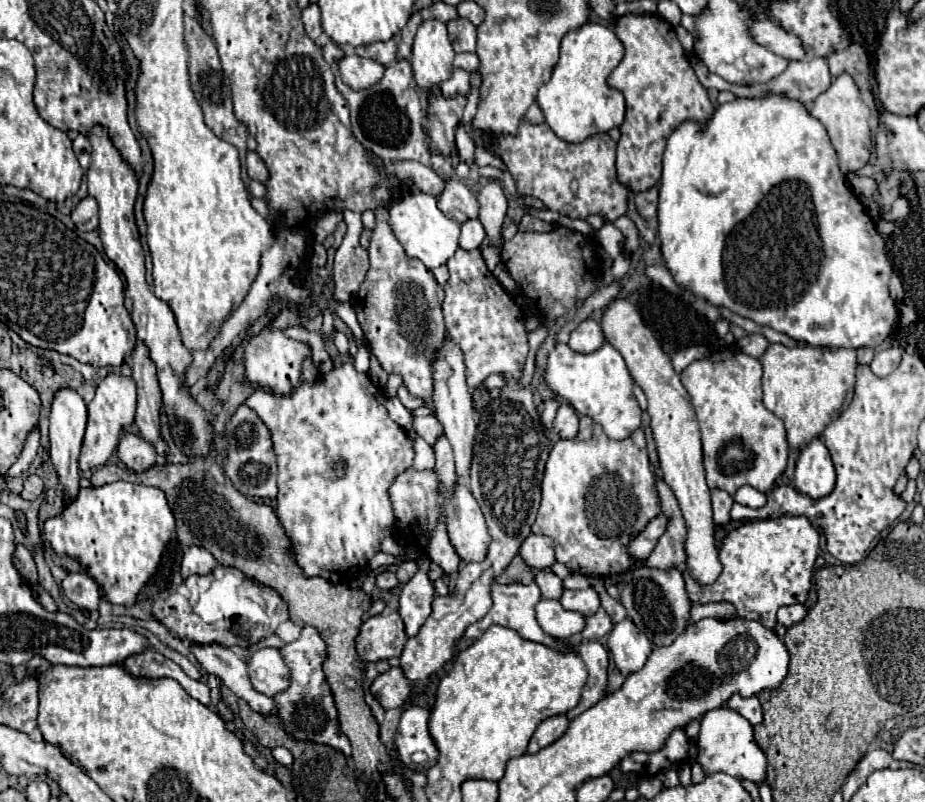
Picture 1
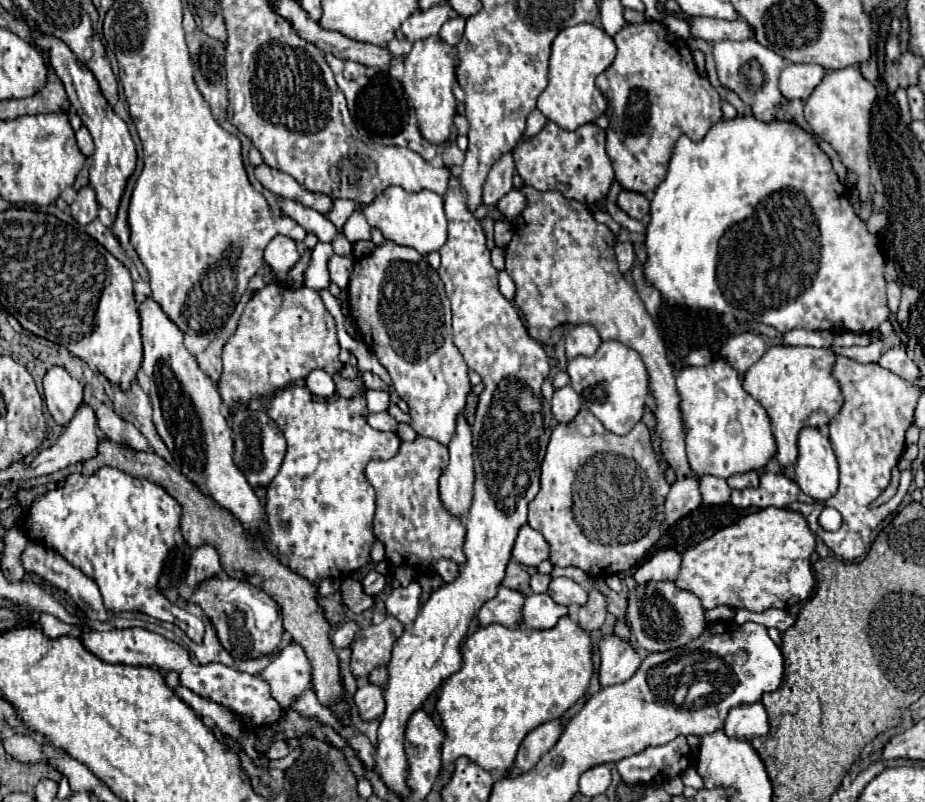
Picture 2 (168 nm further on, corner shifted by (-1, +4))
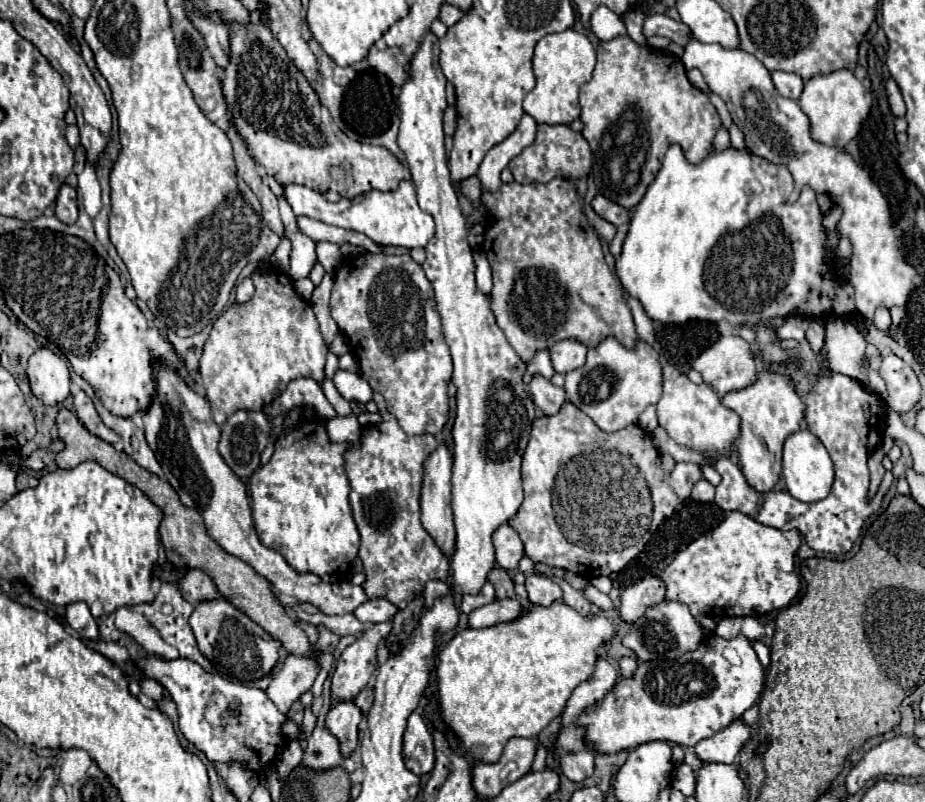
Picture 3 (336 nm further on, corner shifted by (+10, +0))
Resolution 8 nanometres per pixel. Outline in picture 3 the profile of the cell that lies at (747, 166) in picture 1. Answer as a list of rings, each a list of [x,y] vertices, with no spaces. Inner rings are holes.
[[[672,144],[664,156],[662,168],[656,174],[654,182],[648,186],[644,198],[632,212],[630,220],[630,230],[622,246],[622,254],[616,260],[616,274],[620,276],[622,286],[626,292],[634,298],[638,298],[646,310],[646,314],[664,324],[682,324],[686,320],[708,320],[708,322],[718,322],[718,320],[728,320],[732,324],[744,324],[744,326],[758,326],[762,322],[772,322],[776,318],[788,318],[788,316],[808,316],[808,318],[824,318],[830,314],[836,316],[848,316],[852,314],[854,308],[854,286],[850,284],[848,278],[838,278],[834,274],[834,268],[826,262],[826,242],[828,242],[828,232],[822,226],[822,212],[816,200],[816,192],[810,186],[804,186],[800,190],[800,198],[794,204],[788,204],[788,196],[794,190],[794,180],[792,174],[788,172],[786,164],[774,164],[766,158],[760,158],[752,154],[748,148],[736,150],[736,148],[724,148],[724,150],[714,150],[708,154],[702,162],[690,164],[684,154],[678,154],[680,146]]]

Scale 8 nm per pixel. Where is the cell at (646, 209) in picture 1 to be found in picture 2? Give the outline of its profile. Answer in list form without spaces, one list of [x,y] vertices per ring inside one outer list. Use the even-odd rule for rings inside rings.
[[[621,190],[617,196],[617,204],[623,212],[627,212],[635,220],[643,220],[649,214],[649,200],[643,194]]]

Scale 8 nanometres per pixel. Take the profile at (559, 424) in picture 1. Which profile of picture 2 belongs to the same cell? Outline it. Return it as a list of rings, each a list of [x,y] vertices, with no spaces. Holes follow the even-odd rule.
[[[563,386],[559,390],[555,390],[553,400],[551,400],[551,412],[557,418],[557,422],[571,422],[577,412],[581,408],[581,398],[579,394],[575,394],[575,390],[571,386]]]

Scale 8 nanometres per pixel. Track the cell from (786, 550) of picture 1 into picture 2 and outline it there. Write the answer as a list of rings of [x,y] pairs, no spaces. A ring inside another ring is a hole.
[[[765,508],[743,516],[739,522],[689,548],[681,556],[681,574],[675,584],[693,592],[705,610],[723,604],[751,612],[789,608],[807,600],[815,588],[809,562],[813,550],[815,536],[799,512]]]

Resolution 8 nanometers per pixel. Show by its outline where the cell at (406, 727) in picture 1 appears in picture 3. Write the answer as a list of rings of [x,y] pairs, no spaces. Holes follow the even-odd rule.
[[[416,712],[410,714],[408,728],[404,732],[404,762],[406,762],[406,768],[416,776],[428,774],[434,768],[432,736],[424,720]]]

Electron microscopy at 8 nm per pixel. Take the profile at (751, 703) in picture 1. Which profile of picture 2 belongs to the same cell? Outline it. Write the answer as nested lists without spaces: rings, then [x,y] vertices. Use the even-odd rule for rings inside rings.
[[[761,702],[751,704],[751,706],[739,706],[733,708],[725,720],[723,732],[729,738],[743,738],[743,740],[753,740],[759,736],[765,736],[769,732],[769,720],[767,712]]]

